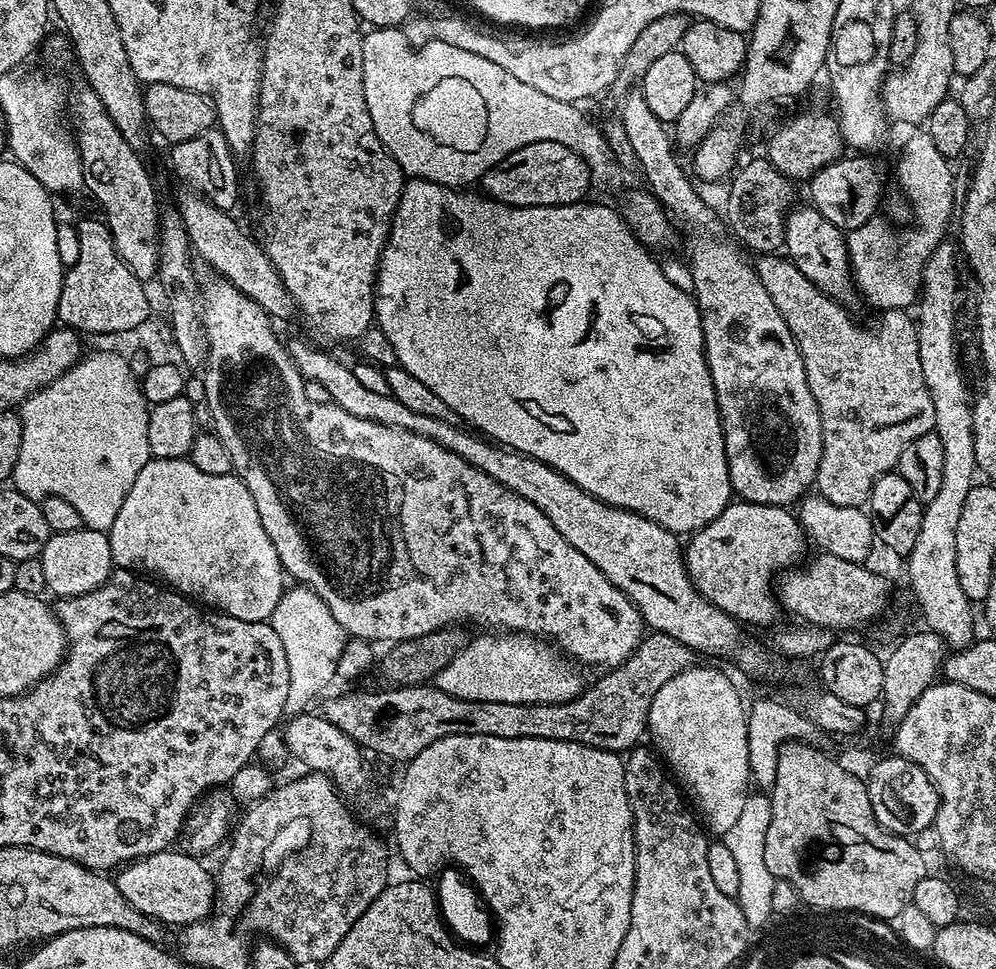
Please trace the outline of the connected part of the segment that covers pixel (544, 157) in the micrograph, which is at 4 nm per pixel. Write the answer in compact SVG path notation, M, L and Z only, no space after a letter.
M530 142L530 146L522 146L522 150L514 150L502 162L498 162L478 181L483 195L489 200L497 200L499 204L509 204L515 208L537 208L546 206L547 208L557 208L563 204L579 204L585 199L588 187L594 184L592 169L570 146L562 146L562 142Z

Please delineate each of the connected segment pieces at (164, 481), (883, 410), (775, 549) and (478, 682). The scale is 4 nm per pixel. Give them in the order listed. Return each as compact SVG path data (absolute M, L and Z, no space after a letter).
M153 458L148 461L146 466L142 466L138 478L134 478L134 486L130 486L130 494L126 494L126 502L122 502L122 510L118 510L118 518L114 518L114 526L108 529L107 533L112 551L112 563L116 568L143 570L145 573L153 572L153 574L148 574L155 577L157 581L163 582L167 587L179 590L185 597L191 598L201 605L211 606L215 611L239 620L246 622L271 621L274 606L278 606L280 595L284 593L286 587L286 573L280 564L278 550L274 550L274 542L270 542L266 530L262 530L262 522L258 518L258 506L254 506L254 498L250 498L250 490L246 490L246 486L240 481L239 476L235 474L226 476L206 474L202 470L198 470L198 466L194 466L191 459L188 458L183 460Z
M760 254L755 259L754 267L758 278L762 282L762 286L766 286L766 294L770 294L770 299L774 302L774 306L778 306L778 310L790 330L790 334L796 340L796 345L806 370L808 385L814 394L814 402L820 407L822 458L818 466L815 487L818 489L819 495L824 496L834 506L859 508L867 505L868 497L871 496L872 488L878 482L878 478L882 478L899 465L902 458L902 450L906 450L906 446L910 446L910 442L914 442L914 438L922 438L922 434L933 431L935 426L934 403L931 401L930 390L927 389L926 381L922 376L922 363L919 362L918 334L916 333L917 321L911 315L908 317L909 313L907 311L888 310L881 315L884 317L881 318L880 325L871 332L870 329L863 328L860 324L855 324L852 321L851 314L840 305L841 301L827 296L825 292L815 288L810 282L810 278L806 278L806 274L802 274L802 270L798 270L798 266L794 266L791 260L780 254Z
M733 502L728 504L726 510L722 510L722 514L718 514L718 518L711 520L706 527L699 532L691 533L689 540L692 541L686 544L686 563L692 584L711 604L718 606L726 614L730 614L745 625L775 622L778 600L774 595L772 575L780 571L783 573L805 559L806 533L799 519L788 512L791 511L787 507L778 504Z
M504 630L499 634L480 634L477 640L476 637L469 639L466 647L454 658L454 662L450 662L450 666L446 666L446 670L442 670L436 675L434 684L446 694L478 702L561 704L575 699L582 692L580 676L567 662L569 663L547 639Z

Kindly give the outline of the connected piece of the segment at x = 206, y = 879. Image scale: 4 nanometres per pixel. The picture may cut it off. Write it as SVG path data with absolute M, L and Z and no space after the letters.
M165 850L143 856L141 860L133 860L123 865L114 876L122 898L126 898L126 902L130 902L134 910L154 917L164 926L183 926L194 924L198 920L207 920L213 911L212 895L214 898L218 892L213 873L211 876L200 865L203 863L197 857L188 855L184 850L176 851Z

